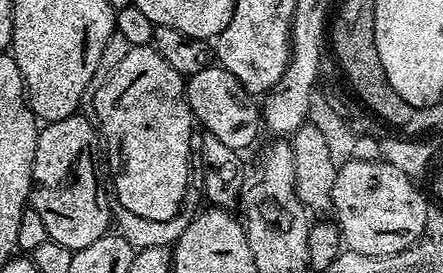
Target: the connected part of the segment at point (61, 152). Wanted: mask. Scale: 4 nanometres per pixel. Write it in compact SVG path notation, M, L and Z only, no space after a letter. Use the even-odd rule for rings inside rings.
M77 114L53 124L45 123L36 138L32 163L35 187L30 207L46 222L48 239L62 242L72 253L110 232L110 196L100 189L100 172L96 169L96 155L101 155L102 144L93 121L89 117L88 120Z

